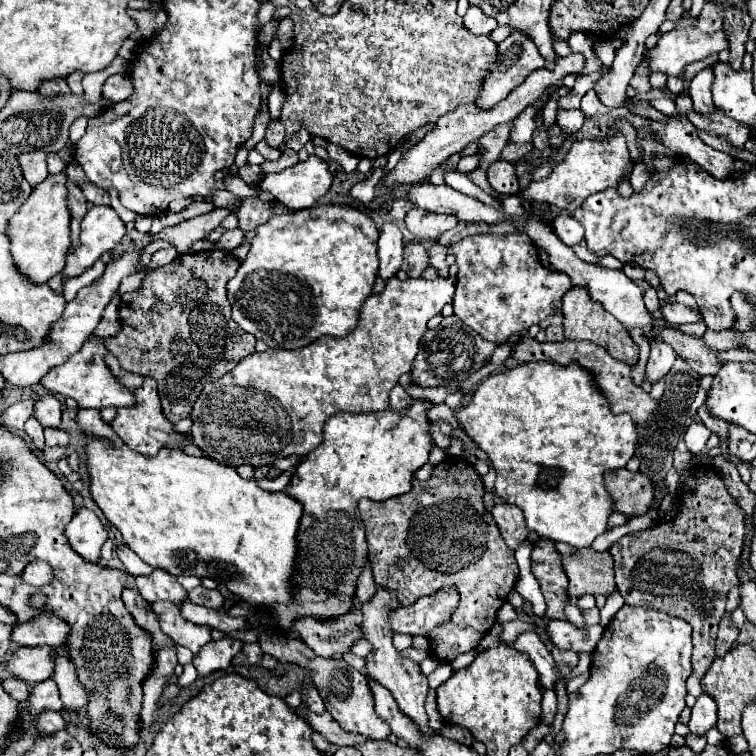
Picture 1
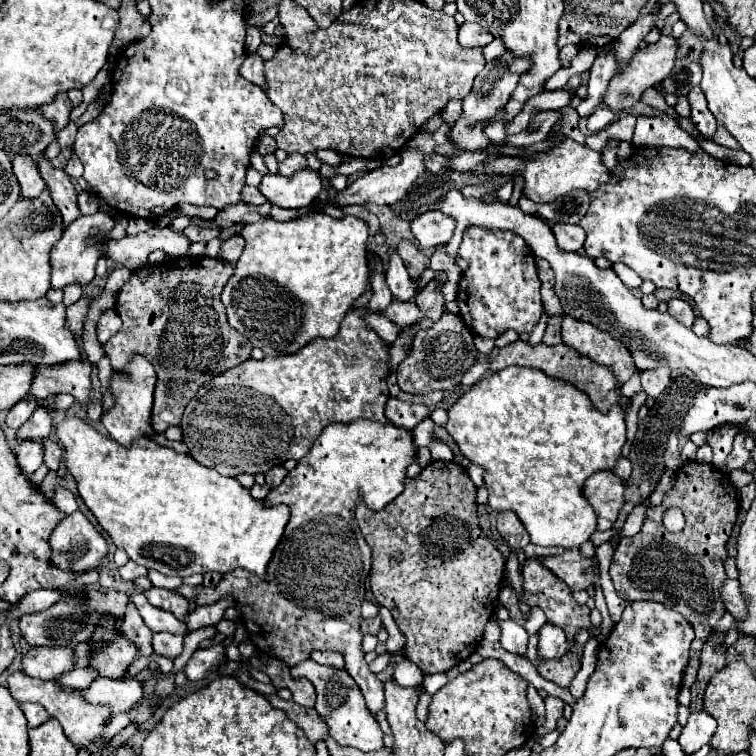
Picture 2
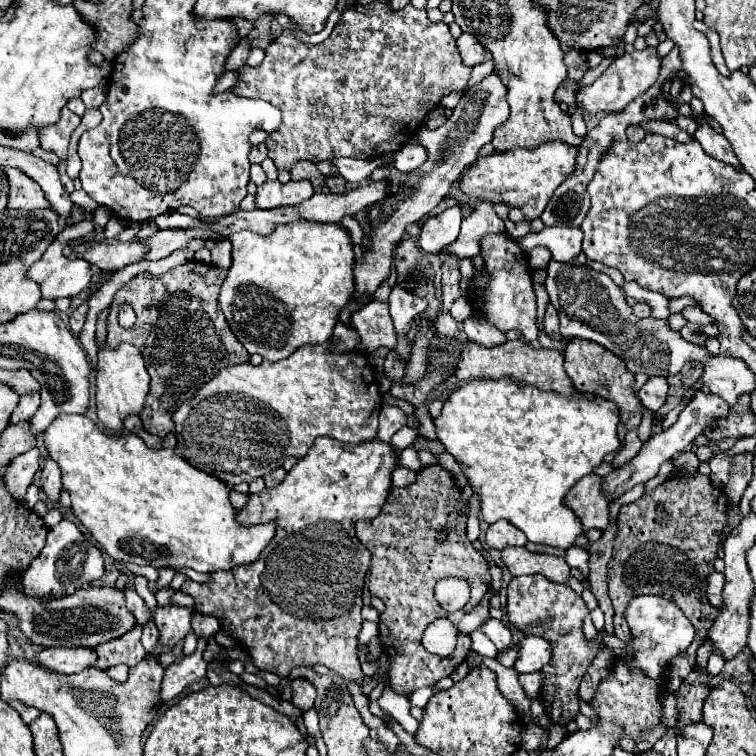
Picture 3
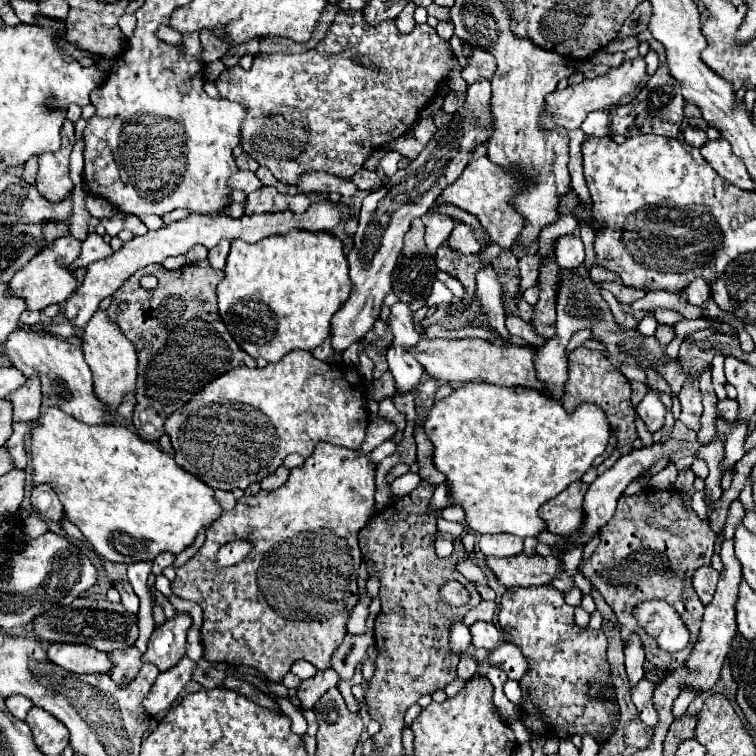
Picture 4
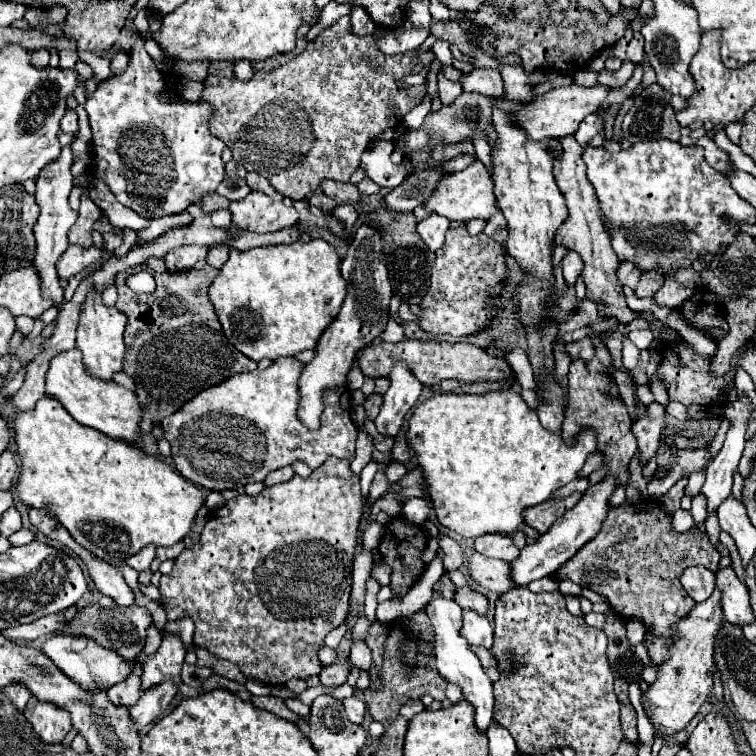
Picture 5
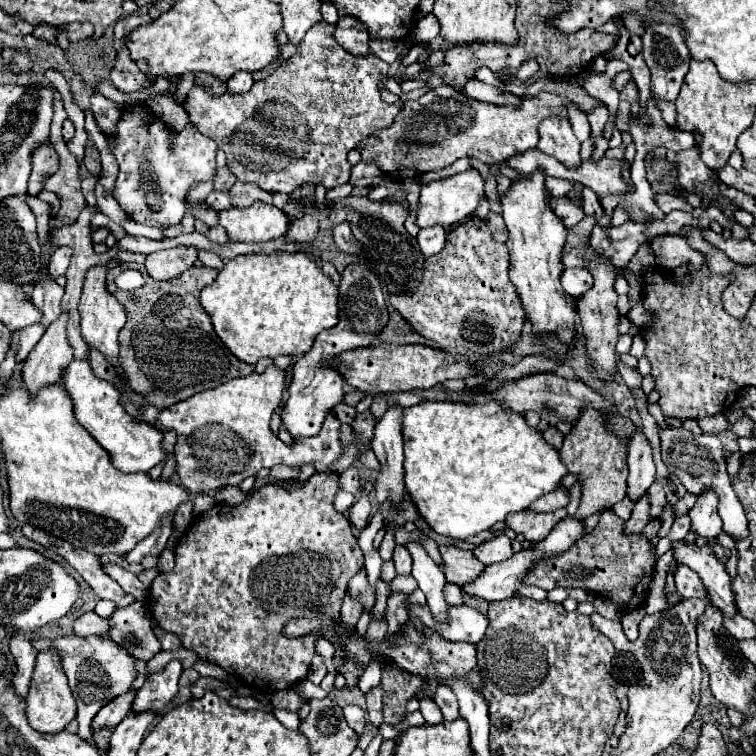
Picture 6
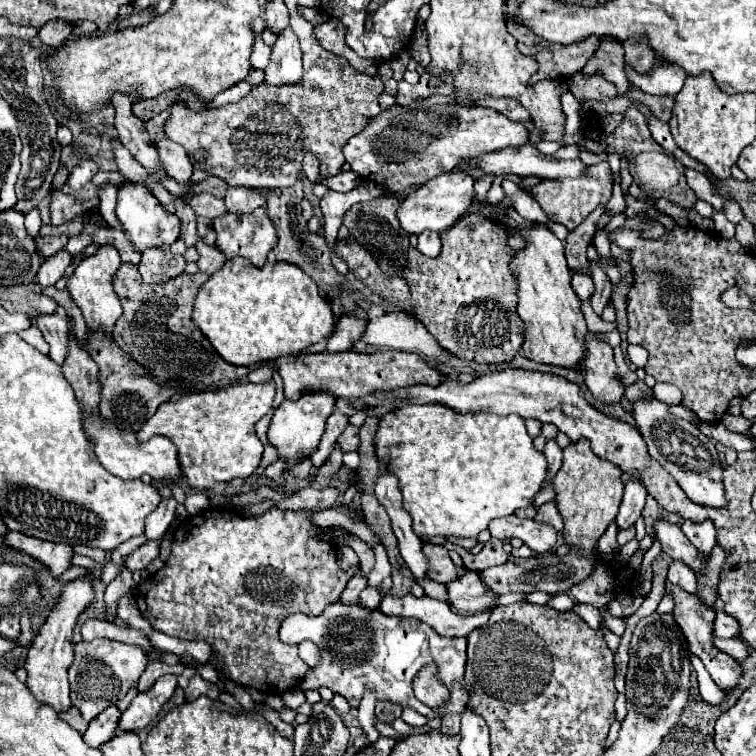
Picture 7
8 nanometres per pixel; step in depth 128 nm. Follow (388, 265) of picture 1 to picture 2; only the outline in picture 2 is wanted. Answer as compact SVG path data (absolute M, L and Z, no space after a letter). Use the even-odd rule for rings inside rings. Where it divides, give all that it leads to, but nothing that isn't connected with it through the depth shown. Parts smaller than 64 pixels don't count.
M396 252L390 256L390 270L386 274L386 284L390 286L394 300L400 300L400 302L412 300L418 294L414 282L410 280L410 276L404 268L404 262L400 260L400 256Z

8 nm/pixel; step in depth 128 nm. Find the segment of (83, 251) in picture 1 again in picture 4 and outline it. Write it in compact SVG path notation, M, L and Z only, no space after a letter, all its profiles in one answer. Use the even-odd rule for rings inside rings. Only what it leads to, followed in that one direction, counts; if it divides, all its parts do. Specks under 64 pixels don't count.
M64 236L64 238L56 240L50 248L46 246L44 250L40 250L24 268L20 268L12 276L12 280L8 284L8 294L22 298L26 302L26 310L44 310L50 304L66 302L78 286L74 280L74 274L68 272L68 264L80 254L80 244L82 242L72 236ZM58 260L64 260L64 266Z

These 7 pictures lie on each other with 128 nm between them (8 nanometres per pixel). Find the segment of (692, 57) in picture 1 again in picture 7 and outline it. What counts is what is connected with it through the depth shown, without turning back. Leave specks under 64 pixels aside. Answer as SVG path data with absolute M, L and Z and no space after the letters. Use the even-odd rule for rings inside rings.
M432 96L428 100L416 100L410 106L394 104L388 110L382 110L378 116L374 116L368 122L368 126L360 134L348 140L348 144L344 146L344 156L352 172L356 172L360 178L372 180L384 186L388 192L398 194L408 188L422 186L434 176L454 170L454 164L458 164L462 158L488 154L506 146L522 146L526 142L528 142L528 130L522 122L512 122L504 114L498 114L496 110L490 108L482 108L482 106L464 108L458 102L448 104L446 96Z

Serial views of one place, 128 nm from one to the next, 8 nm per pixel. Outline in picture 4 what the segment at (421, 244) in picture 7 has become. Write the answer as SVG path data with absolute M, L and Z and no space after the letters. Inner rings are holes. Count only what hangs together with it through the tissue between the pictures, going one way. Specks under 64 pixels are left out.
M430 214L426 216L426 234L424 234L424 240L426 240L426 246L428 246L428 252L434 256L438 246L450 236L454 228L454 222L450 216L444 216L444 214Z

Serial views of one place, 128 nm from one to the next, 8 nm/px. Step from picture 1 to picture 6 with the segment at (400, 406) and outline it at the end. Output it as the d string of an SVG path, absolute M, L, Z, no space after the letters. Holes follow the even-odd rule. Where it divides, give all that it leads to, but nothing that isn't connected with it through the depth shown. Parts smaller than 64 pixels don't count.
M348 468L344 474L340 474L340 490L346 490L350 494L360 492L360 480L356 468Z

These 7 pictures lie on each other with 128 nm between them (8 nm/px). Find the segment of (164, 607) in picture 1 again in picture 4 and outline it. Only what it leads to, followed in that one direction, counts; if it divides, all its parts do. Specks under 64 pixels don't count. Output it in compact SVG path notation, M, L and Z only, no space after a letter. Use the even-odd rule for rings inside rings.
M114 582L112 586L120 592L120 602L124 604L124 608L126 608L128 612L136 614L136 612L138 612L138 596L132 592L130 584L128 584L128 582Z

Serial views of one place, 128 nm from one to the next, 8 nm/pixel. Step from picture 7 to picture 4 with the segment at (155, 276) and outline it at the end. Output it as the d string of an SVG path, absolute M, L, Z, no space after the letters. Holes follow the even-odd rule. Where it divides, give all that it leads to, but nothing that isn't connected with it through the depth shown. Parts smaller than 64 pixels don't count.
M204 246L190 248L190 250L186 252L186 264L198 264L198 262L202 262L206 256L208 256L208 250L206 250Z

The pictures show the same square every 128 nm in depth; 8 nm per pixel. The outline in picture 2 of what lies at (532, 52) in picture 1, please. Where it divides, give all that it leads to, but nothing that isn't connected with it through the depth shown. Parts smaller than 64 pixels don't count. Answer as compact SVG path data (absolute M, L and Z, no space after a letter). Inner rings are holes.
M506 50L498 60L484 66L484 70L474 78L472 92L462 100L462 116L456 120L456 124L450 130L450 142L464 152L482 152L490 146L490 140L484 136L484 126L496 116L500 108L506 106L510 100L520 76L528 70L528 64L532 64L528 58L514 58Z

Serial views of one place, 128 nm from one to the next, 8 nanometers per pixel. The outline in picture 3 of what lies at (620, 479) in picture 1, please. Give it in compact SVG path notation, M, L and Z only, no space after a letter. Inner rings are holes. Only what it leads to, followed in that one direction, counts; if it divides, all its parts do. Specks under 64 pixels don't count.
M588 474L578 480L568 494L564 496L564 504L580 516L584 524L584 532L590 528L604 530L608 526L608 500L602 494L602 478L596 474Z

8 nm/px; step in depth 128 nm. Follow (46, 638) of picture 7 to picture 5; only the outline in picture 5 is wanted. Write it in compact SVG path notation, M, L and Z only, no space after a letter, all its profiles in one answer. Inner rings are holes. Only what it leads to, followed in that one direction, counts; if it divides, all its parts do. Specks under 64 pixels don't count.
M30 698L28 706L24 708L24 716L46 744L62 742L66 732L72 728L72 720L64 708L56 708L56 704L36 698Z

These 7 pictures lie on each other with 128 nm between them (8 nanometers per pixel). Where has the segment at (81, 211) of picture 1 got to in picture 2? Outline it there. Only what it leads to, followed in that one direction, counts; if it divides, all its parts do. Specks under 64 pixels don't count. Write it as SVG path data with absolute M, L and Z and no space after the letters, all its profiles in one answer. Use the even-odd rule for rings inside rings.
M36 156L34 162L40 170L40 176L46 182L46 188L52 196L52 202L56 204L56 208L62 214L64 226L68 226L72 220L76 220L80 216L80 210L78 210L78 204L76 204L76 192L74 192L70 178L66 176L64 170L54 168L44 156Z

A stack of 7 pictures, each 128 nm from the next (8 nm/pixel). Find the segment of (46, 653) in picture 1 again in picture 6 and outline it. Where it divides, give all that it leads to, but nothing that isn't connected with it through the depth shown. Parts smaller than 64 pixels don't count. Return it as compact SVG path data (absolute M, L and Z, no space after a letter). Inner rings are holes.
M64 636L64 638L56 638L56 640L48 640L48 638L32 638L30 640L34 644L34 648L38 652L44 652L48 648L56 648L60 652L60 660L62 660L62 668L64 674L68 676L68 684L70 690L74 694L78 712L76 712L76 720L80 724L78 728L78 736L84 740L90 740L90 722L92 718L98 714L98 710L102 706L106 706L110 700L114 700L116 696L124 694L130 690L130 684L134 682L138 670L136 670L136 660L132 656L128 656L128 652L124 652L124 648L120 648L118 644L114 644L108 638L102 636L88 636L88 638L80 638L80 636Z

